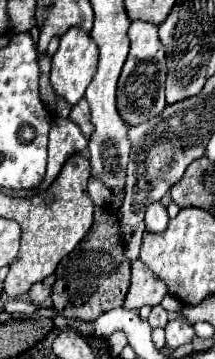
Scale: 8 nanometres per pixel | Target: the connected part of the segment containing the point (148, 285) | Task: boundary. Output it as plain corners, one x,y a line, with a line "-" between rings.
133,261
131,287
123,305
129,309
137,309
143,305
155,307
161,305
165,295
167,295
165,283
161,283
161,279
157,279
157,275
153,275
153,271
149,271
149,267
145,267
141,261

